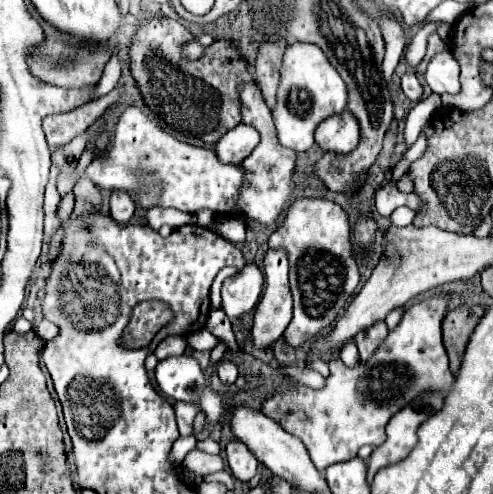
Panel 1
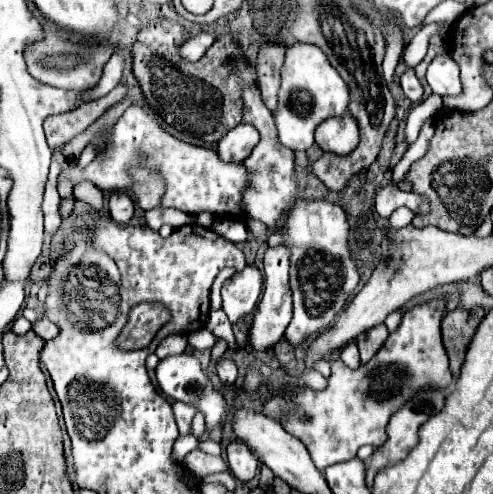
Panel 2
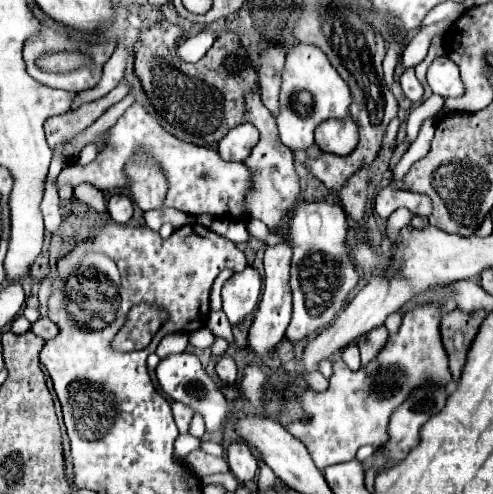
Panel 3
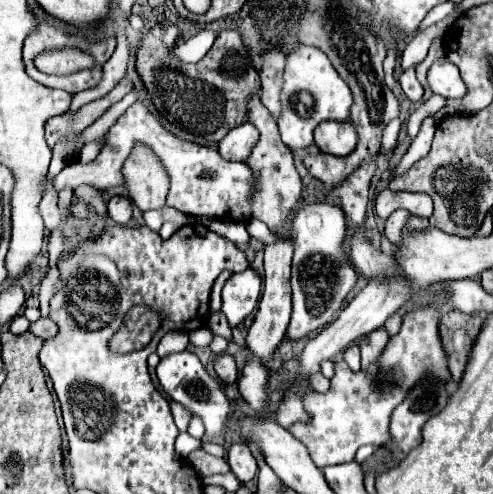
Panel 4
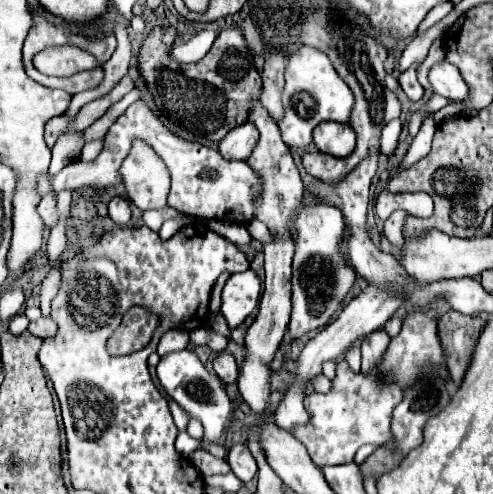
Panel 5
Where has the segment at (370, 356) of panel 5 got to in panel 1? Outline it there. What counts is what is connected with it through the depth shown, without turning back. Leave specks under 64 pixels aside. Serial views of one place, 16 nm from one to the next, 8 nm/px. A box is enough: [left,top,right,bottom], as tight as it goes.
[352,322,388,360]

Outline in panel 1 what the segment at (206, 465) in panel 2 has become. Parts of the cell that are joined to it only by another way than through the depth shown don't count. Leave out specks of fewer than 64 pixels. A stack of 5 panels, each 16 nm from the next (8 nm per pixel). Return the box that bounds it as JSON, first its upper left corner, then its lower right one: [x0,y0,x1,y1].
[184,450,226,476]

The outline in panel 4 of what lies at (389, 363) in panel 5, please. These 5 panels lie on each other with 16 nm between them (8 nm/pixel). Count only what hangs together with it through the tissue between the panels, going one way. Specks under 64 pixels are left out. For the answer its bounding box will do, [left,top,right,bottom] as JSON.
[288,306,452,470]

